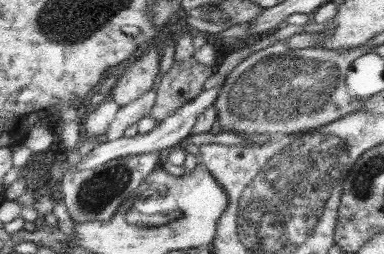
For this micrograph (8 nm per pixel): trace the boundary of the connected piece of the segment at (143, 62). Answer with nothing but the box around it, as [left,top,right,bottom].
[109,47,161,107]

